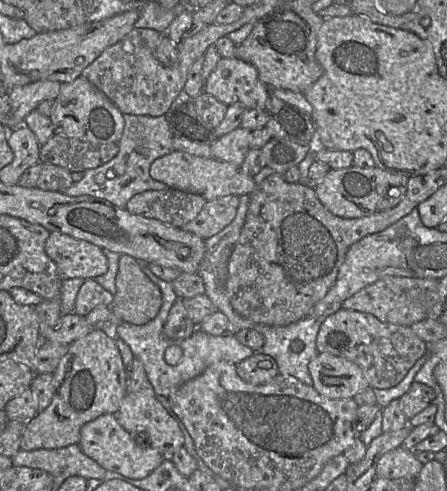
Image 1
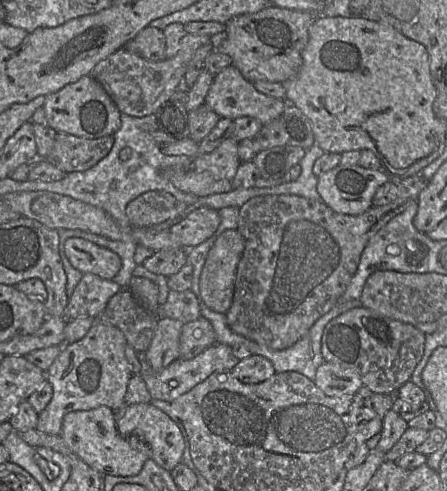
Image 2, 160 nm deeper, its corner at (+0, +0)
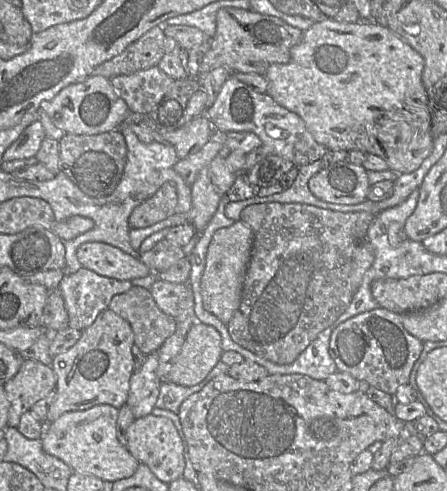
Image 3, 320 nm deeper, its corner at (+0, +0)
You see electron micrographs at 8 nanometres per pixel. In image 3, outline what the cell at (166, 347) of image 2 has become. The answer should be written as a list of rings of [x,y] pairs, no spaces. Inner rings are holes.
[[[151,353],[146,356],[142,367],[132,375],[126,404],[135,419],[151,414],[156,407],[163,380],[157,374],[158,365],[158,353]]]

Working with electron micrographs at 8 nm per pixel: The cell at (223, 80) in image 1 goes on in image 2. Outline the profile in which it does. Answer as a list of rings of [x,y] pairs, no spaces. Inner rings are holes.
[[[234,65],[224,68],[214,78],[206,96],[205,104],[221,118],[235,120],[242,116],[258,119],[263,125],[279,117],[286,106],[286,101],[259,92]]]

